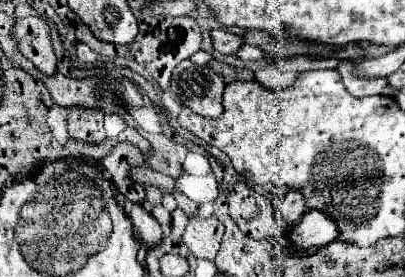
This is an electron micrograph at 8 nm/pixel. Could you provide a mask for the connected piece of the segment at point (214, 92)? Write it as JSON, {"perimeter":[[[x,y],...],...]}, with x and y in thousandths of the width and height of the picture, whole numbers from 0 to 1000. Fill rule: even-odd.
{"perimeter":[[[452,217],[427,245],[422,332],[472,390],[481,412],[506,426],[536,426],[551,404],[546,347],[556,296],[516,238],[486,238],[472,217]]]}

